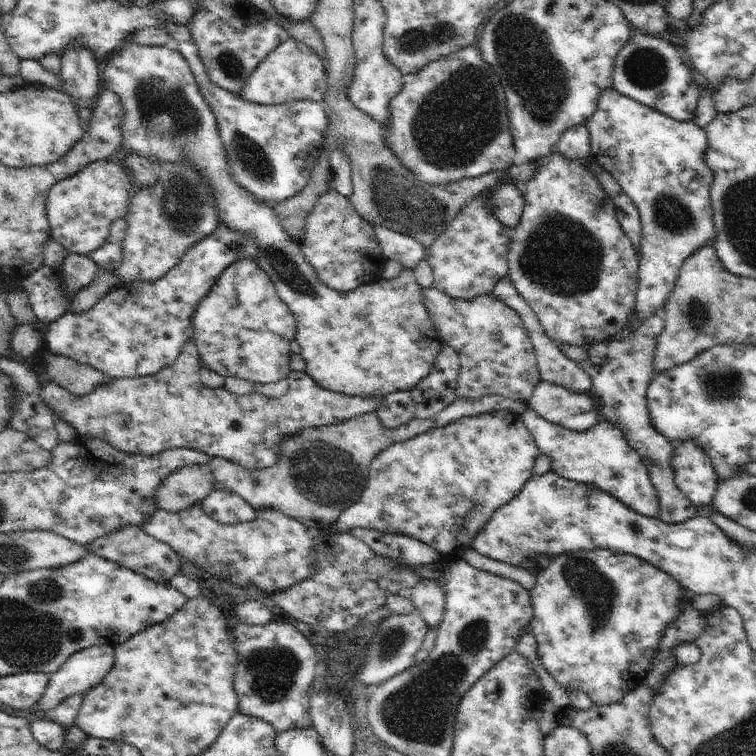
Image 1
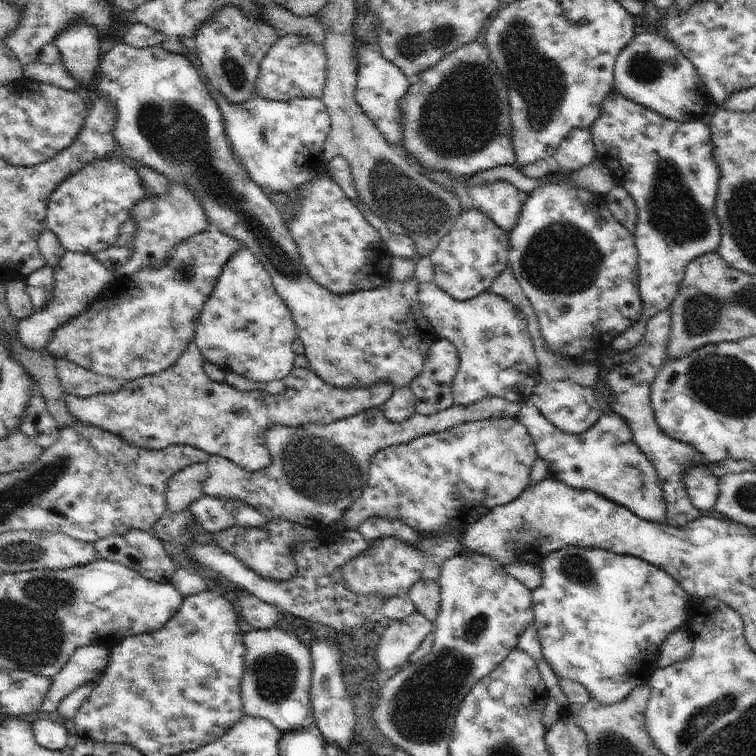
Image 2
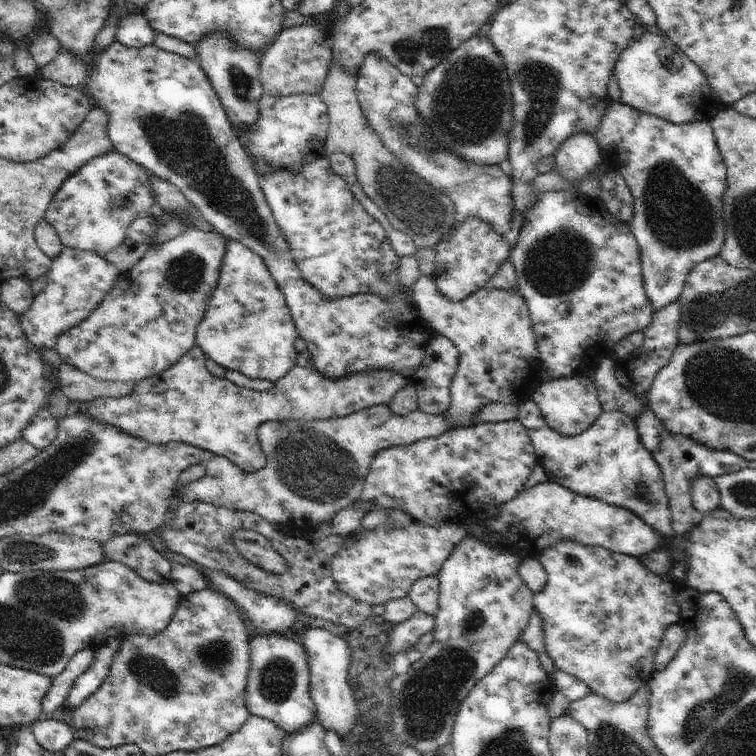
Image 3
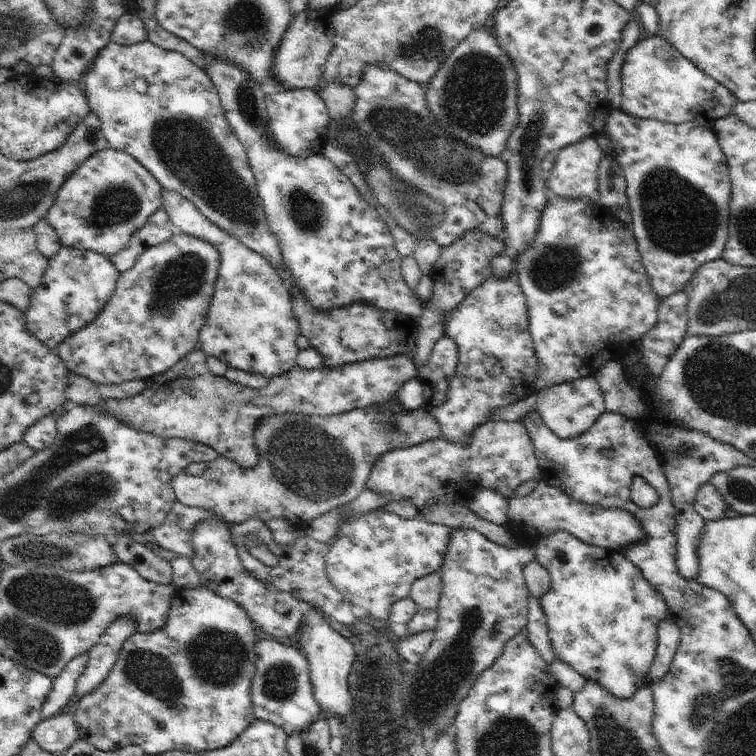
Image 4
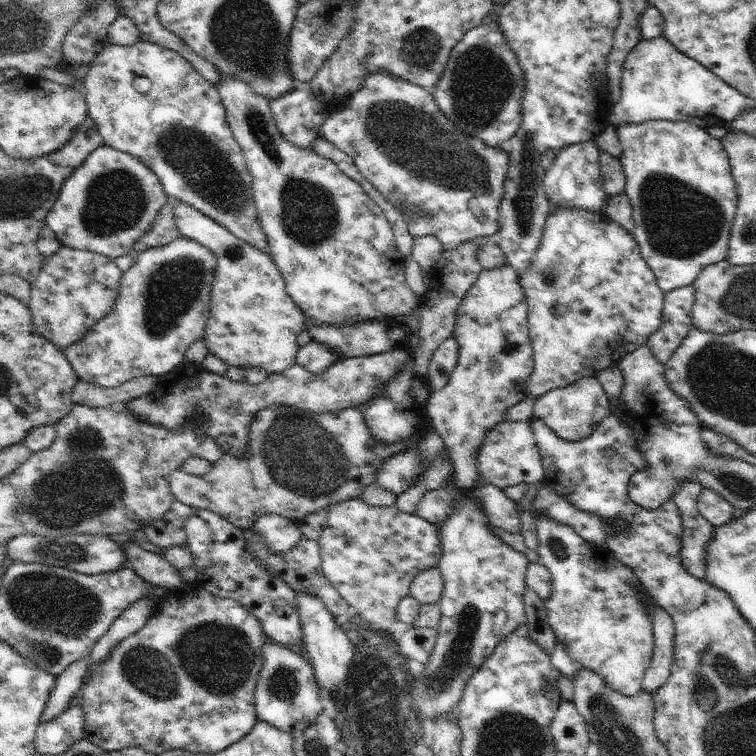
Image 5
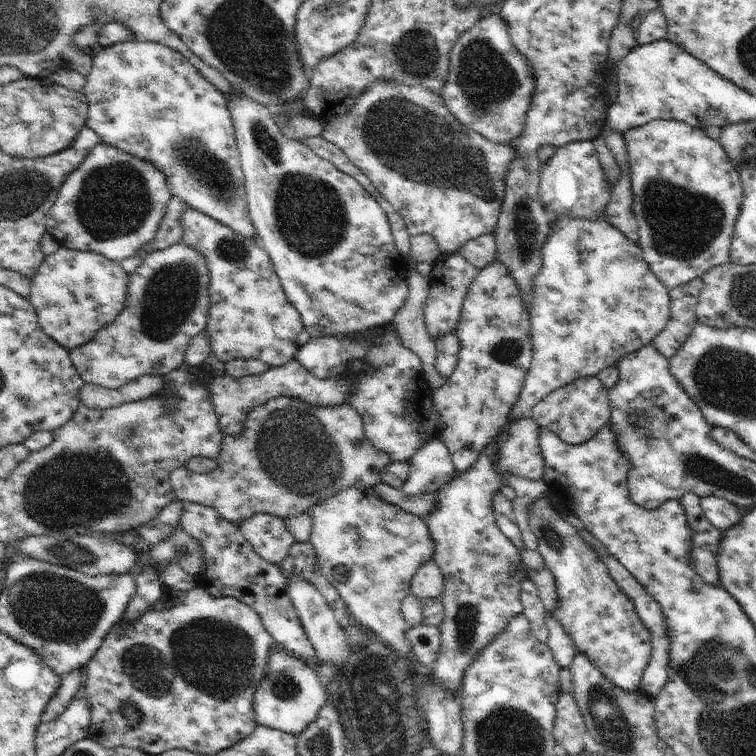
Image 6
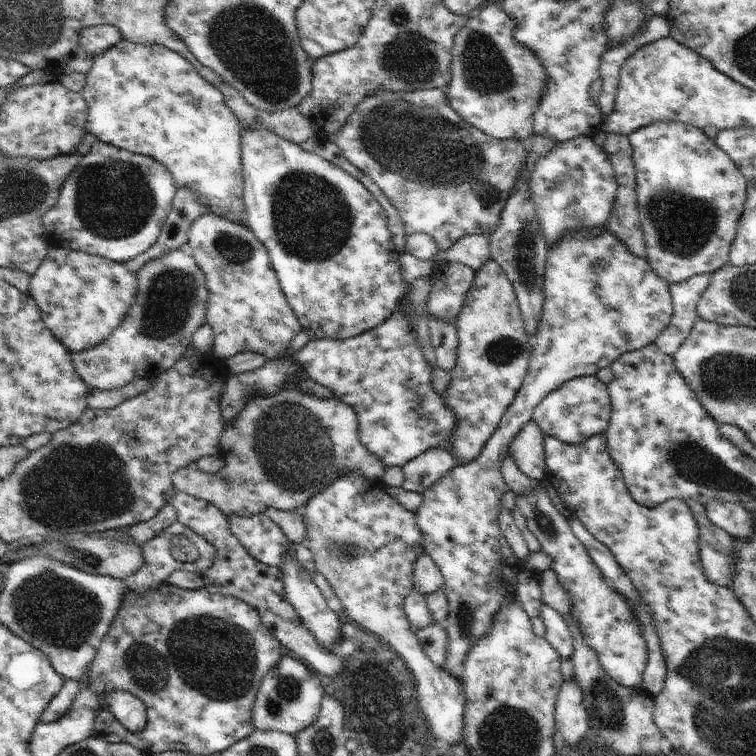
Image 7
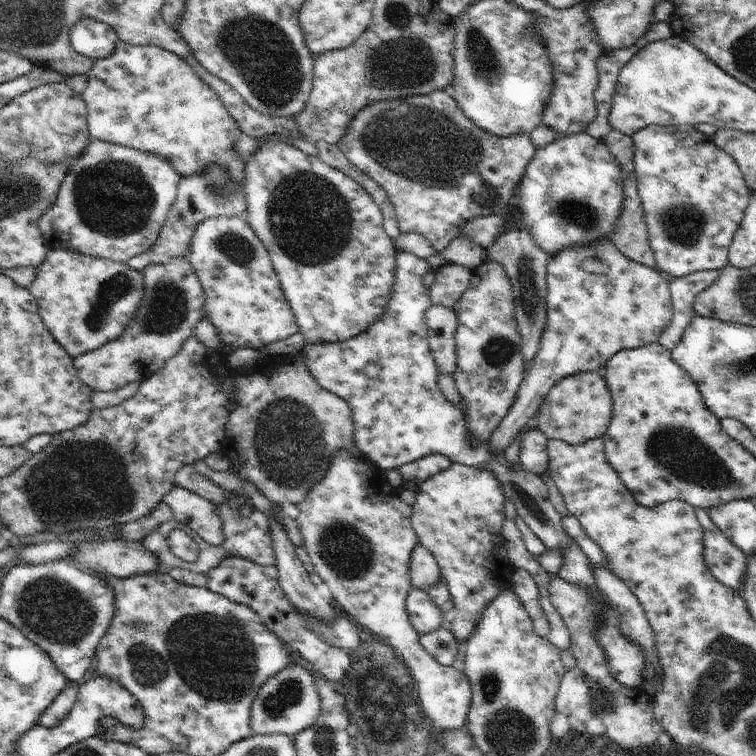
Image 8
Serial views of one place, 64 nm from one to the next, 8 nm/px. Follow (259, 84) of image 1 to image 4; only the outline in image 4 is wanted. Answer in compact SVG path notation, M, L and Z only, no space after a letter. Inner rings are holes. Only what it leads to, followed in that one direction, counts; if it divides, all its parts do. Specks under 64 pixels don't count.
M304 9L292 20L291 25L284 33L283 39L271 60L271 74L280 84L279 89L292 91L294 89L312 89L318 91L320 88L321 77L325 71L328 55L334 46L334 34L332 16L334 12L313 11Z

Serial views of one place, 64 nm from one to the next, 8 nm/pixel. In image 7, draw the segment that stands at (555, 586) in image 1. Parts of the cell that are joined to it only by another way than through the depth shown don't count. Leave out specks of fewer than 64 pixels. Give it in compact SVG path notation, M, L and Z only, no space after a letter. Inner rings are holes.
M540 482L530 493L515 496L516 507L522 511L527 527L539 540L540 550L553 560L551 569L569 594L572 604L569 613L577 621L583 640L596 651L599 663L610 678L623 687L635 689L641 683L649 659L649 648L625 596L608 582L605 574L596 566L587 548L572 532L569 520L556 510Z

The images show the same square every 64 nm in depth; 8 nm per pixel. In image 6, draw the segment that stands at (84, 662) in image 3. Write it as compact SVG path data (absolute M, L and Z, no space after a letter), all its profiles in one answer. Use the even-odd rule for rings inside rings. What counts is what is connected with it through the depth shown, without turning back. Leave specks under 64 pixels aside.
M84 666L61 677L59 687L42 713L42 723L56 720L56 717L69 707L80 686L84 685L84 674L86 672L87 668Z

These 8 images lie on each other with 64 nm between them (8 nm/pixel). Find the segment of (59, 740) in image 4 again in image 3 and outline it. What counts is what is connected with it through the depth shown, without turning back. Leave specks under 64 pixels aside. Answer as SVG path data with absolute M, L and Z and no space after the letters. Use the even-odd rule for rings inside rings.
M57 719L36 721L30 727L36 742L50 752L66 752L69 744L76 738L72 726Z

